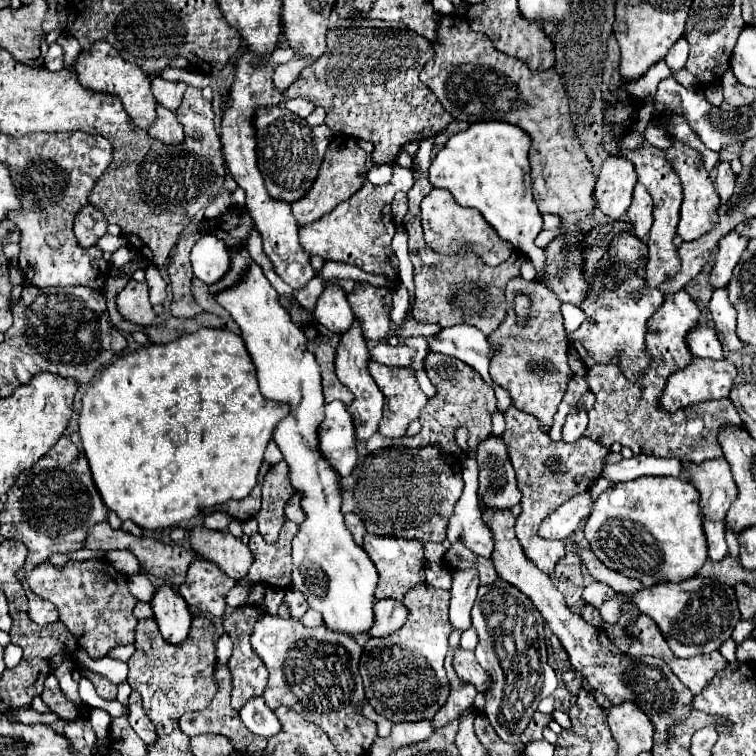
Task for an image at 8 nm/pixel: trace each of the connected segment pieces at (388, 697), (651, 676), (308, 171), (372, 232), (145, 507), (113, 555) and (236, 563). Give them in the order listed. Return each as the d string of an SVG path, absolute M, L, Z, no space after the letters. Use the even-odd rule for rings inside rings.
M422 582L406 592L402 604L408 610L404 626L386 638L370 638L364 644L360 676L364 680L366 700L374 706L378 716L384 716L390 722L432 720L446 704L450 692L444 670L448 636L452 632L448 620L450 590L434 588Z
M480 502L480 510L482 510L482 520L492 530L492 536L494 536L494 552L492 552L490 560L494 564L496 574L502 580L510 582L512 586L516 586L520 592L524 592L532 600L532 604L540 610L542 618L546 620L548 628L560 638L562 646L566 648L566 652L570 656L570 664L578 672L582 672L582 676L588 680L588 684L594 690L600 690L612 704L622 704L624 700L638 704L640 710L644 710L644 714L648 718L652 718L654 740L666 742L670 726L674 722L682 722L682 718L686 718L686 714L692 712L690 706L692 706L694 694L690 694L690 690L686 690L686 686L682 686L682 682L676 678L676 674L670 670L670 666L666 666L666 662L662 662L654 656L626 658L626 654L622 654L608 640L608 636L602 628L588 624L582 616L568 610L566 600L564 600L562 592L554 586L554 582L546 574L542 574L532 562L528 562L528 558L524 556L524 550L520 548L520 544L514 536L516 516L510 510L490 510L482 502Z
M274 106L270 110L258 110L256 114L256 138L258 138L258 168L264 176L266 188L274 198L296 202L310 190L314 176L318 174L318 166L322 164L324 152L332 140L332 132L326 124L310 126L304 118L290 114L284 106Z
M396 164L394 176L384 186L374 186L366 182L350 200L342 202L338 208L322 216L320 220L300 228L300 246L308 254L322 256L324 260L336 260L344 264L358 266L364 272L384 276L390 282L398 280L398 262L390 248L392 236L394 236L394 220L390 212L390 204L396 192L408 192L414 186L412 170ZM390 212L390 222L388 222Z
M200 328L194 334L184 334L174 342L168 344L146 344L138 348L132 354L120 356L116 362L112 362L102 376L88 388L88 392L82 398L82 410L78 418L80 426L80 438L82 438L82 448L86 454L86 460L90 464L92 480L106 504L108 510L112 510L120 520L132 520L144 530L158 530L166 526L176 526L182 522L192 520L200 510L212 508L216 504L224 504L228 500L240 500L246 498L252 488L256 486L256 476L258 468L262 464L262 454L266 444L272 438L274 426L286 416L286 410L290 410L286 404L266 400L260 390L258 390L258 380L256 380L256 368L250 360L250 354L244 346L244 340L230 332L230 330L214 330L214 328Z
M128 550L107 551L106 560L108 560L116 570L128 577L134 576L134 574L142 574L142 568L140 568L136 556L130 554Z
M196 526L190 532L190 546L196 554L220 566L234 580L244 578L254 562L250 548L234 538L228 530L210 530L206 526Z

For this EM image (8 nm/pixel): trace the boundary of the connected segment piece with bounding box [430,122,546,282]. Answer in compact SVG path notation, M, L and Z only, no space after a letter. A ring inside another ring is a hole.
M480 122L472 124L468 130L454 134L446 146L436 154L430 166L430 182L436 188L448 190L460 206L476 208L484 220L496 230L496 234L510 244L514 244L516 250L526 254L534 268L538 282L546 282L546 252L534 244L538 232L542 230L542 218L538 212L538 206L532 198L532 186L530 186L530 164L528 164L528 150L530 150L530 136L524 134L524 130L518 130L518 126L510 126L508 122Z

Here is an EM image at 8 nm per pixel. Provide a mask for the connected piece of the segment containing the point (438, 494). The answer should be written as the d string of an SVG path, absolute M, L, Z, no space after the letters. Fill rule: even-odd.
M436 446L424 448L382 448L368 454L350 476L342 478L342 514L354 512L364 522L370 534L380 536L394 536L404 540L420 540L420 542L442 542L446 538L446 524L452 516L454 504L462 496L464 480L462 480L462 466L456 456L444 454Z

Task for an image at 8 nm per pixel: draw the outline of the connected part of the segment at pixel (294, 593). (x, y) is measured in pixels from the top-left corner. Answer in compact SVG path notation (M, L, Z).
M294 586L284 590L284 602L286 602L288 610L290 610L290 618L292 620L300 620L308 612L308 608L310 608L306 596L298 588L294 588Z

